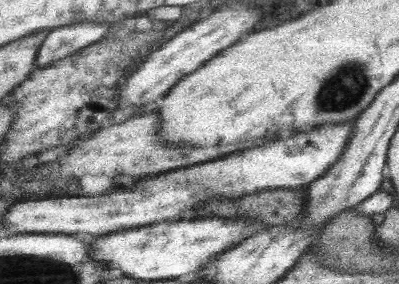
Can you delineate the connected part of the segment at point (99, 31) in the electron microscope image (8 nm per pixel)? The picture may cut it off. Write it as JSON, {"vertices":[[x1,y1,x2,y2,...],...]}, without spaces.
{"vertices":[[82,23,72,27,53,29,37,53,37,67,45,69,54,62,66,59,81,49,102,40,110,23]]}

